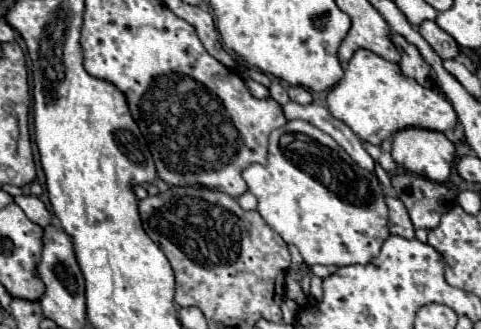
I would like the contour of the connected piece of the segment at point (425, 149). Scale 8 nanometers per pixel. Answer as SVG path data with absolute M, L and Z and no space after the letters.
M403 128L391 136L391 144L393 144L391 156L397 166L403 166L411 174L425 176L433 182L445 182L449 178L455 148L453 148L453 142L447 140L447 136L443 132L425 130L425 128Z

